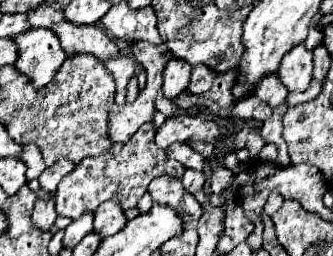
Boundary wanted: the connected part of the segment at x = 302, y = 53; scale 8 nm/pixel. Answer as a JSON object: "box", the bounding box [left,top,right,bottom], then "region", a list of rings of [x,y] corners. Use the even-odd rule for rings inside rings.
{"box":[278,45,312,91],"region":[[[296,45],[280,61],[278,77],[290,91],[306,91],[312,79],[312,53],[304,45]]]}

